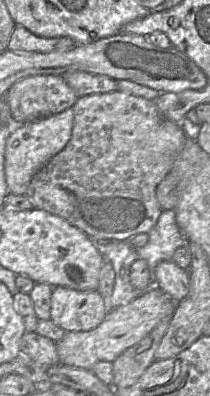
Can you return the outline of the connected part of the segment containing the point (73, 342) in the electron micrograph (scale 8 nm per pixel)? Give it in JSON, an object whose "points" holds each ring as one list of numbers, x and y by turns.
{"points":[[157,286,142,292,128,304,109,311,96,328,66,332,60,341,55,342,60,363,91,370,99,361,113,362,149,334,164,317,172,316,177,303]]}

